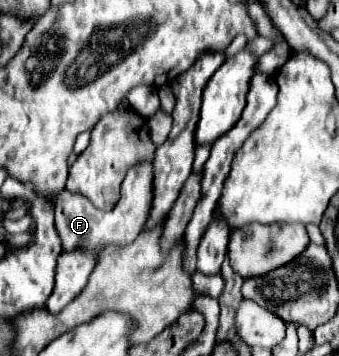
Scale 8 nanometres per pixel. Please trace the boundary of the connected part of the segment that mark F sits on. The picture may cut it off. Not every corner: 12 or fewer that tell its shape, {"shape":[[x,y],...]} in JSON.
{"shape":[[152,161],[122,181],[112,211],[82,193],[54,205],[62,251],[130,245],[152,201]]}

